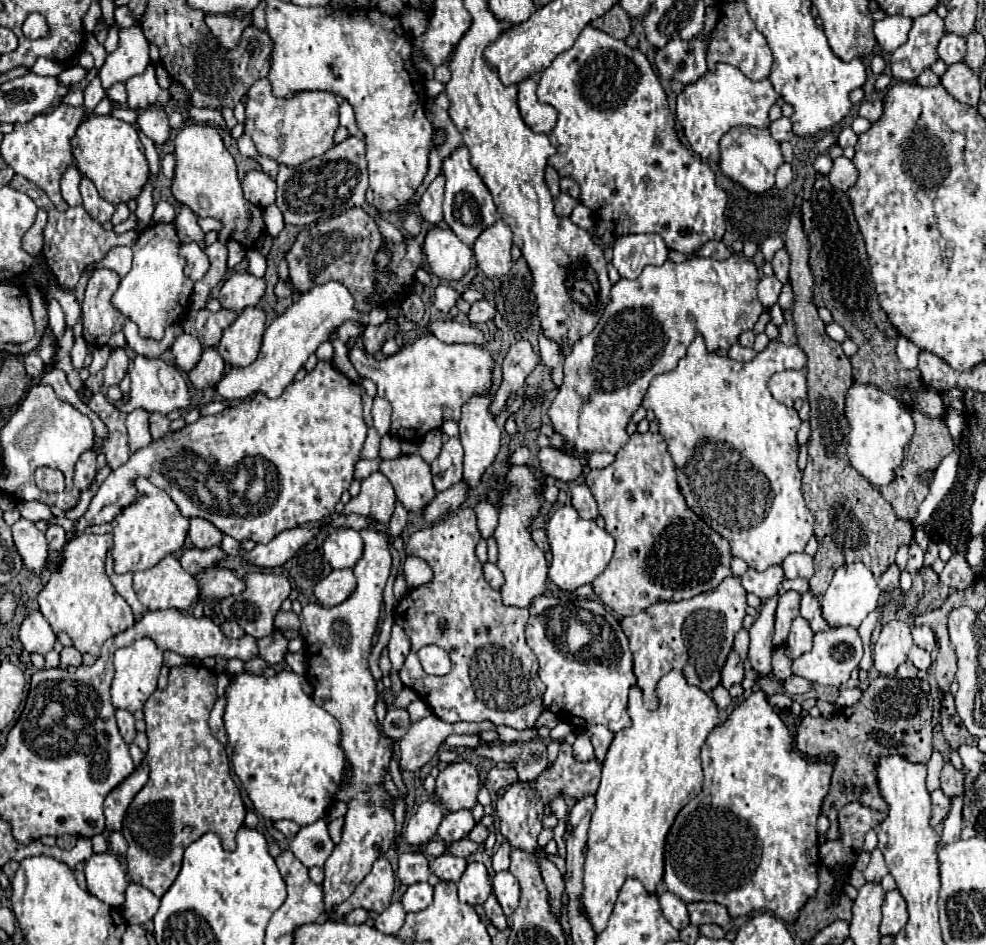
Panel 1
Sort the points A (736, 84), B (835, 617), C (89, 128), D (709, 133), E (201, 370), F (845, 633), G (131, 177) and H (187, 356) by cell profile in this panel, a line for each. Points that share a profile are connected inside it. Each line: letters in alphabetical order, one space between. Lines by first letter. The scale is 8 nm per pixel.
A D
B
C G
E
F
H

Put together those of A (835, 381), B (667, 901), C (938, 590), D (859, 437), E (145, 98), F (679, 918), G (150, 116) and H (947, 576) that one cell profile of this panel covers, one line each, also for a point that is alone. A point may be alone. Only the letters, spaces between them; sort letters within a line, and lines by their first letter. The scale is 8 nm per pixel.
A
B F
C
D
E
G
H

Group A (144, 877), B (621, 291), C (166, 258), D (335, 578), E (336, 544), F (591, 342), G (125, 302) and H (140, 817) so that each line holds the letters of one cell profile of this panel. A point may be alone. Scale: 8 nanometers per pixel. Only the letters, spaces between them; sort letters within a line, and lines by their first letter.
A H
B F
C G
D
E

